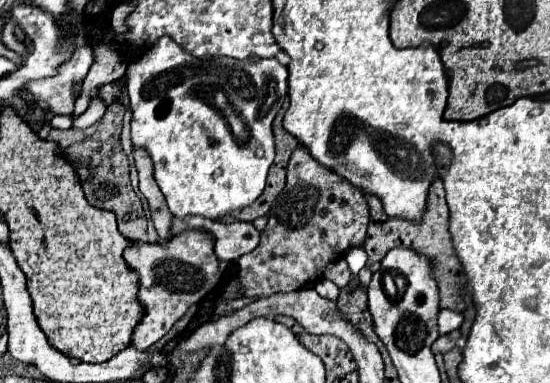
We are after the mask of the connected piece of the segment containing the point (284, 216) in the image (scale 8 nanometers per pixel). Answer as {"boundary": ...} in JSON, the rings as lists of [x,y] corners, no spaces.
{"boundary":[[[298,146],[288,162],[284,192],[272,204],[268,212],[268,226],[260,232],[260,244],[250,254],[244,254],[236,260],[240,268],[240,298],[262,298],[274,292],[292,292],[308,282],[322,278],[326,266],[340,258],[344,250],[360,246],[366,236],[366,226],[368,204],[364,192],[356,190],[356,186],[352,186],[350,182],[344,182],[344,178],[338,178],[338,174],[332,174],[332,170],[320,166],[308,154],[308,150],[304,150],[304,146]]]}

